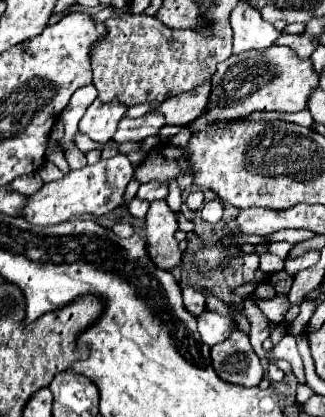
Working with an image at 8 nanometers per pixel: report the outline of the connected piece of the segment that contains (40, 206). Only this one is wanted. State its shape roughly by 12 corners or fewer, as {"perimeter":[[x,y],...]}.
{"perimeter":[[122,153],[70,171],[22,217],[54,225],[120,207],[134,167]]}

